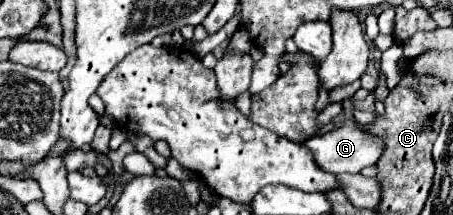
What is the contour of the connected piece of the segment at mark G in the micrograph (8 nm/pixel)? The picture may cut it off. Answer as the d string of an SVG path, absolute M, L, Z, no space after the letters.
M353 114L345 116L345 122L339 128L333 128L323 136L309 138L305 142L305 146L313 152L313 158L319 164L319 168L325 172L331 172L331 174L343 174L343 172L357 174L363 168L377 164L377 160L381 158L381 152L385 148L385 144L381 144L381 140L377 140L377 136L365 132L361 126L355 124Z

